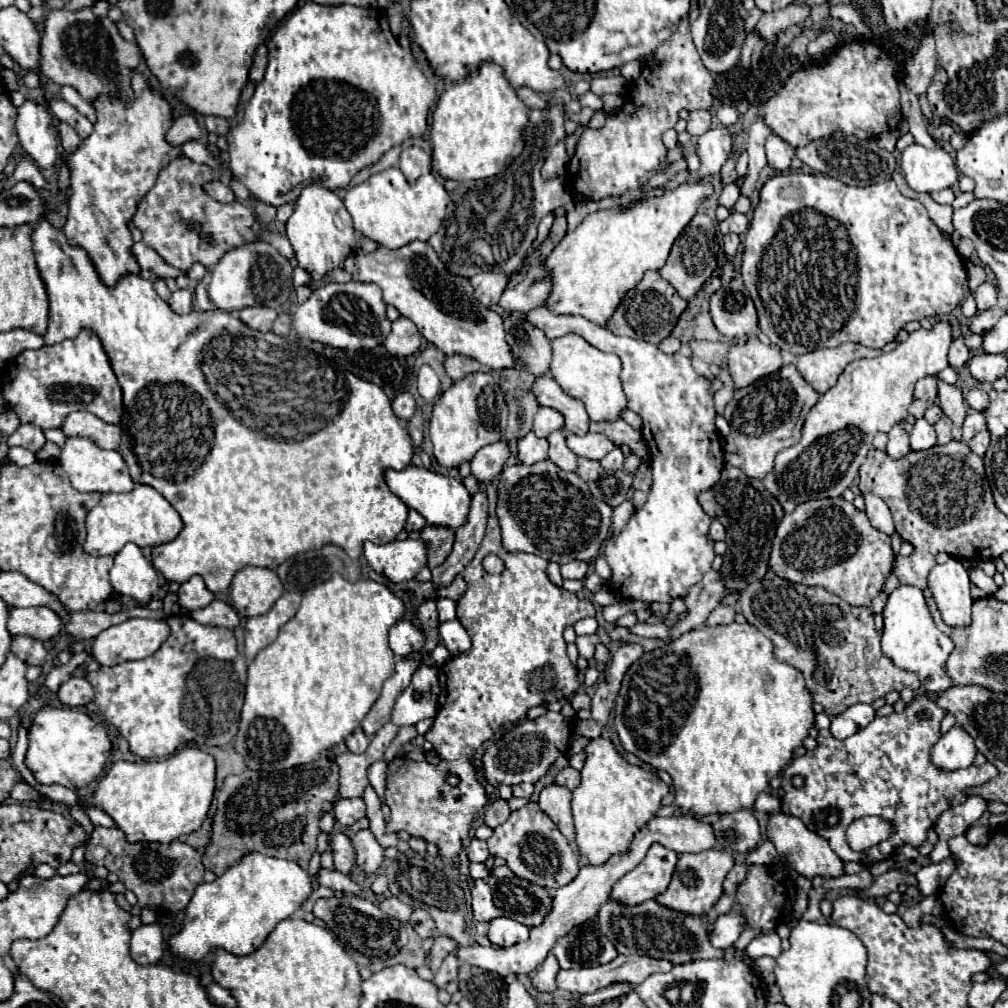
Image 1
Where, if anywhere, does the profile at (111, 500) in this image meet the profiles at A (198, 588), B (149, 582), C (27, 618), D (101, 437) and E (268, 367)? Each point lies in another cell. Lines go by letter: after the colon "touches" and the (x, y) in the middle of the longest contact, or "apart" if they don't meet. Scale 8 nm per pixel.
A: apart
B: touches (126, 544)
C: apart
D: apart
E: touches (170, 505)

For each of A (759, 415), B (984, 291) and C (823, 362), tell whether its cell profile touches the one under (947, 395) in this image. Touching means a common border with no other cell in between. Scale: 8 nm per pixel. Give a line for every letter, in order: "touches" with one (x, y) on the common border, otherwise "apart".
A: apart
B: apart
C: apart

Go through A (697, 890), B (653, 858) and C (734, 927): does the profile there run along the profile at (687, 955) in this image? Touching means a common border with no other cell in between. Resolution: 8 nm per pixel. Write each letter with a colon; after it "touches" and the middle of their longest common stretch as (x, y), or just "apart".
A: touches (679, 911)
B: touches (629, 905)
C: touches (709, 939)

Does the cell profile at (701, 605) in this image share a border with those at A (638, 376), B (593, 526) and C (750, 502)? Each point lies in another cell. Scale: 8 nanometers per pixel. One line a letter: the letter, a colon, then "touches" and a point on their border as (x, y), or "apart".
A: touches (695, 583)
B: apart
C: touches (723, 583)

